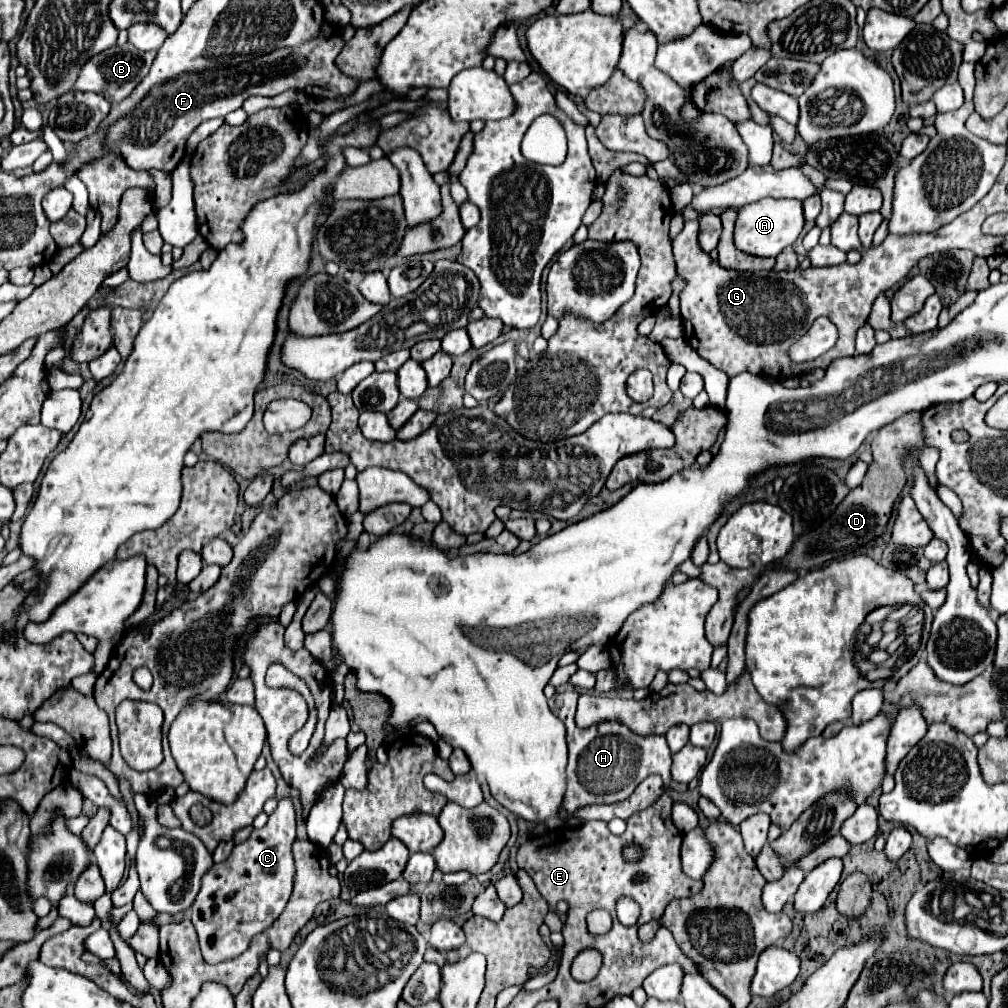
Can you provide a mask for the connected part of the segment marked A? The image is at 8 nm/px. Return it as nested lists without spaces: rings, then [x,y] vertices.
[[[764,198],[760,202],[752,202],[738,208],[736,228],[734,228],[734,246],[738,246],[738,250],[742,250],[744,254],[776,258],[784,248],[794,244],[794,240],[802,232],[802,226],[804,226],[802,202]]]

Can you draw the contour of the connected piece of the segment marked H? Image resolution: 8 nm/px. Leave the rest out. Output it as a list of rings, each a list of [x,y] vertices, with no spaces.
[[[562,692],[554,694],[548,700],[550,710],[564,722],[568,734],[568,786],[562,800],[562,808],[566,812],[572,814],[588,804],[614,804],[626,800],[634,792],[634,788],[650,774],[660,774],[664,782],[678,792],[688,790],[688,784],[672,782],[670,778],[672,754],[664,736],[650,734],[642,738],[640,734],[634,734],[628,726],[622,726],[618,722],[600,722],[598,726],[578,728],[574,722],[578,696],[580,692]]]

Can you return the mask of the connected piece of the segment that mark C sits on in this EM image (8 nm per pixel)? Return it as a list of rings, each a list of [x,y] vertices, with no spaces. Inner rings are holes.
[[[286,796],[278,802],[276,810],[268,816],[268,822],[260,830],[252,830],[250,838],[242,844],[236,844],[232,854],[220,862],[214,864],[212,870],[202,878],[202,888],[194,900],[194,906],[190,908],[192,924],[198,932],[200,950],[206,962],[218,964],[228,958],[236,958],[250,946],[252,936],[266,930],[284,910],[290,894],[292,894],[292,882],[294,882],[294,858],[292,858],[292,842],[296,838],[296,812],[292,800]]]

